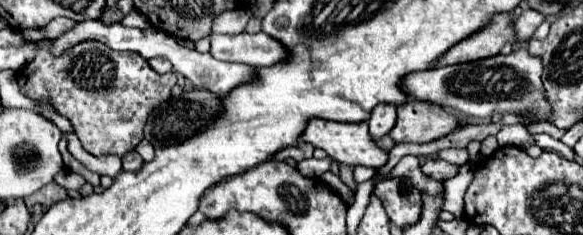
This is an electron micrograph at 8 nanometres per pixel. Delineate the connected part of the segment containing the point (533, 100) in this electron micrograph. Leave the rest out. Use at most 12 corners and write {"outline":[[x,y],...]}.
{"outline":[[527,46],[411,72],[403,88],[471,118],[551,122]]}

